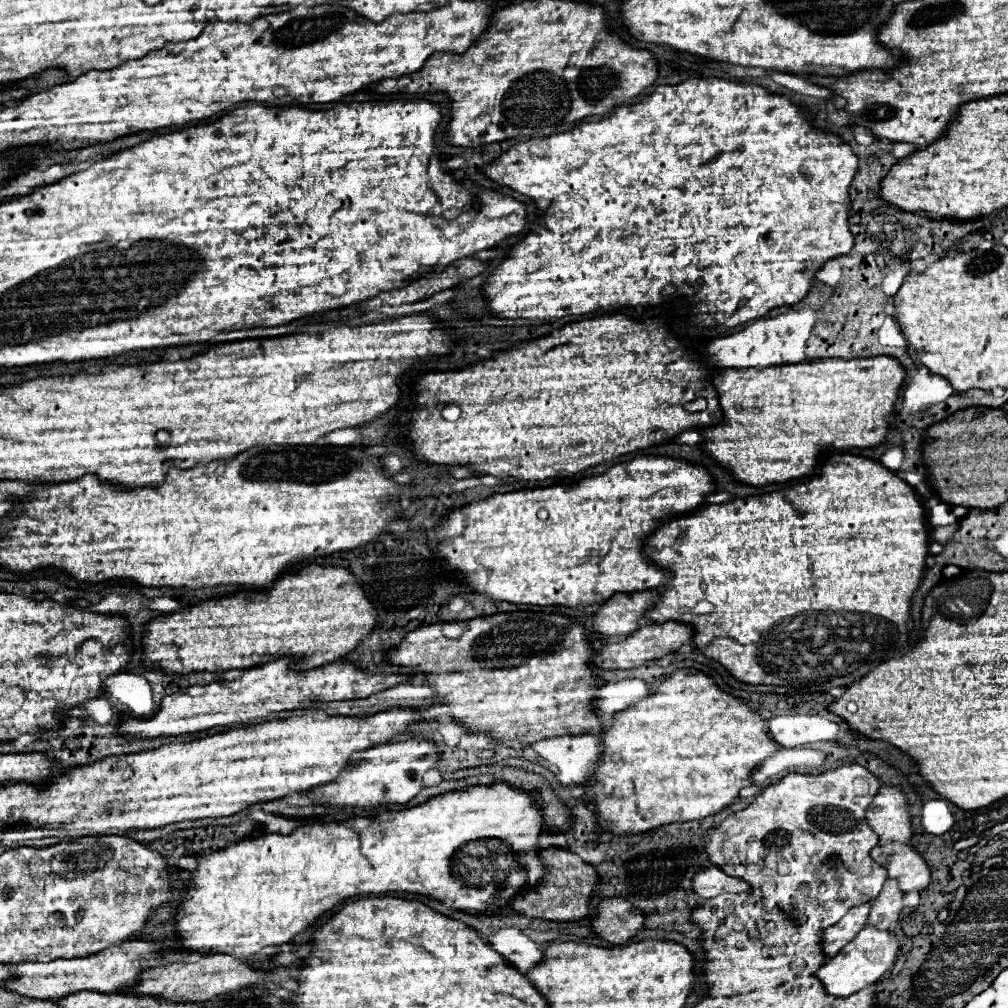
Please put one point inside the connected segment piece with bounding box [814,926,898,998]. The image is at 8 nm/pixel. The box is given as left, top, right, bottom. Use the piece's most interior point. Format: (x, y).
(861, 962)

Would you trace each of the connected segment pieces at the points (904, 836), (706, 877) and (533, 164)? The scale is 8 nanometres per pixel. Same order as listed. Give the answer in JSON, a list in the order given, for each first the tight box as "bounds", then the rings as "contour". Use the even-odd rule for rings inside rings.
[{"bounds":[866,786,912,846],"contour":[[[882,786],[866,810],[866,822],[878,834],[880,846],[912,840],[906,794],[900,788]]]},{"bounds":[692,866,750,900],"contour":[[[710,866],[710,868],[700,870],[692,878],[692,890],[702,900],[708,900],[708,898],[714,898],[714,896],[724,894],[724,892],[748,892],[750,886],[742,884],[742,880],[734,880],[734,878],[726,876],[722,870]]]},{"bounds":[482,78,858,328],"contour":[[[688,78],[676,86],[656,86],[652,94],[636,104],[624,104],[616,108],[608,118],[598,122],[584,122],[574,126],[568,132],[542,138],[528,140],[512,146],[500,158],[482,166],[482,172],[500,186],[512,188],[534,200],[536,214],[542,216],[544,224],[532,226],[526,238],[518,240],[510,254],[502,260],[502,264],[488,276],[482,284],[482,292],[486,298],[486,308],[490,314],[498,318],[560,318],[560,316],[584,316],[596,310],[614,310],[626,306],[660,306],[666,302],[662,288],[672,284],[676,286],[679,298],[688,298],[692,310],[687,320],[688,325],[700,328],[710,326],[726,326],[736,328],[750,320],[758,320],[766,316],[770,310],[780,306],[792,306],[800,302],[816,272],[822,268],[826,260],[848,254],[854,236],[850,236],[848,228],[848,186],[856,174],[858,158],[852,154],[850,146],[840,142],[838,136],[824,134],[820,130],[812,130],[810,122],[804,114],[790,104],[784,96],[770,94],[762,86],[756,84],[740,84],[728,82],[720,78]]]}]

